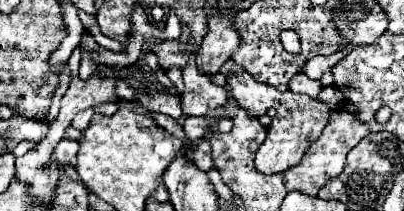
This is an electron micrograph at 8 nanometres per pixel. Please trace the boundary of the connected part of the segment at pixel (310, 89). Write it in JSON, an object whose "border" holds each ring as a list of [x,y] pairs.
{"border":[[[304,73],[294,75],[294,77],[290,79],[288,87],[290,87],[294,93],[304,93],[304,95],[308,95],[308,97],[318,97],[318,91],[322,89],[320,81],[314,81],[314,79],[310,79],[308,75],[304,75]]]}

